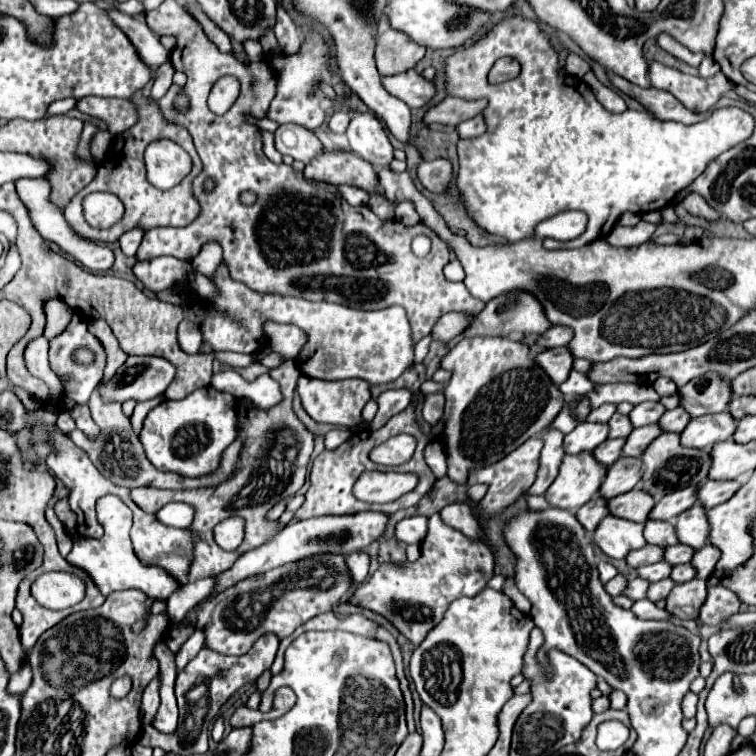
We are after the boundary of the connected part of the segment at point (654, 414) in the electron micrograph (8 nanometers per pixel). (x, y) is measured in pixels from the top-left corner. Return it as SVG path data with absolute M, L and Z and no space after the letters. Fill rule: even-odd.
M646 401L646 403L640 403L632 409L630 421L632 421L634 427L644 427L644 425L650 425L650 423L658 423L664 411L666 411L666 407L662 403Z

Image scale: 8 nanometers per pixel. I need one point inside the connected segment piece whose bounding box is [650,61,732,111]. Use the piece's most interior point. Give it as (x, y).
(698, 94)

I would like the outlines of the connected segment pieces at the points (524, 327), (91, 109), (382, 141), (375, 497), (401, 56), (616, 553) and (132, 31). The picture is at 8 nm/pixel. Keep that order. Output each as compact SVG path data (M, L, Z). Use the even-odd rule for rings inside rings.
M510 291L510 293L504 293L504 295L498 295L496 299L488 301L484 311L480 311L480 315L474 319L472 327L468 331L464 331L460 337L452 339L450 341L450 347L460 341L462 337L474 337L474 335L508 335L512 331L520 331L520 333L536 333L536 335L542 335L544 331L548 331L552 327L552 323L546 319L546 313L544 313L544 307L542 303L538 301L536 295L532 295L530 291Z
M82 97L76 109L103 120L107 130L114 136L128 130L138 121L138 109L134 107L132 101L126 101L126 99Z
M334 103L336 109L344 109L352 115L352 121L348 125L348 141L350 149L356 151L362 159L370 161L374 167L388 167L394 159L392 145L388 141L388 133L382 127L382 123L376 119L374 113L352 113L352 109L342 107L340 103Z
M368 471L356 481L354 495L358 500L367 503L386 503L412 491L416 483L418 483L418 477L410 473Z
M388 29L376 43L376 67L382 77L412 69L420 61L418 45L404 33Z
M606 517L594 533L596 545L612 559L624 559L632 549L646 545L644 523L634 523L620 517Z
M108 9L106 13L132 39L132 45L138 49L138 53L146 65L150 63L150 67L156 69L170 59L170 51L164 49L158 35L148 27L144 17L130 17L116 9Z

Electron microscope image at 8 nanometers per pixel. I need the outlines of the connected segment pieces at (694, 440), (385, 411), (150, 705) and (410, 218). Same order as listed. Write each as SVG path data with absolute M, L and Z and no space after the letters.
M730 411L702 415L698 419L690 419L688 427L682 431L682 443L686 447L700 447L708 451L716 443L730 439L734 431L736 431L736 419L730 415Z
M396 389L396 391L384 391L378 395L376 403L378 403L378 413L374 417L374 421L370 423L370 431L378 431L380 427L386 425L386 421L394 415L398 415L412 399L412 393L408 389Z
M158 677L154 681L150 681L150 685L146 687L144 695L142 695L142 725L152 725L158 713Z
M402 201L402 203L396 205L396 219L398 221L404 221L408 225L414 225L414 223L420 221L420 217L418 217L416 207L414 207L412 201Z

